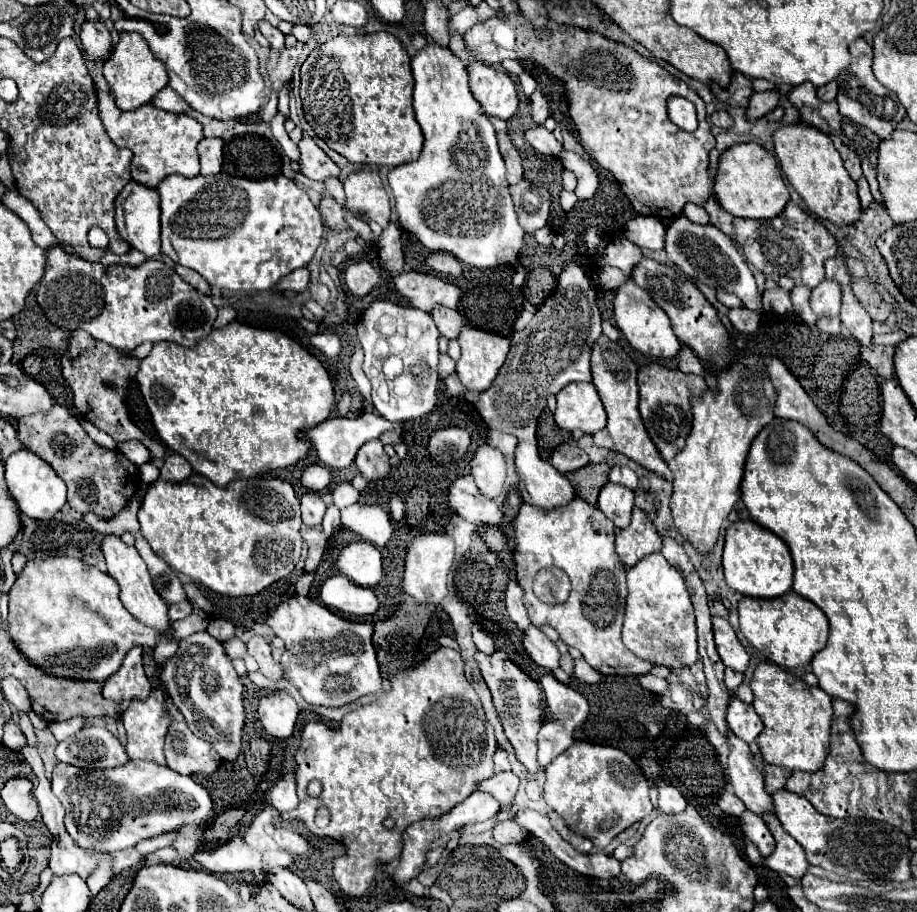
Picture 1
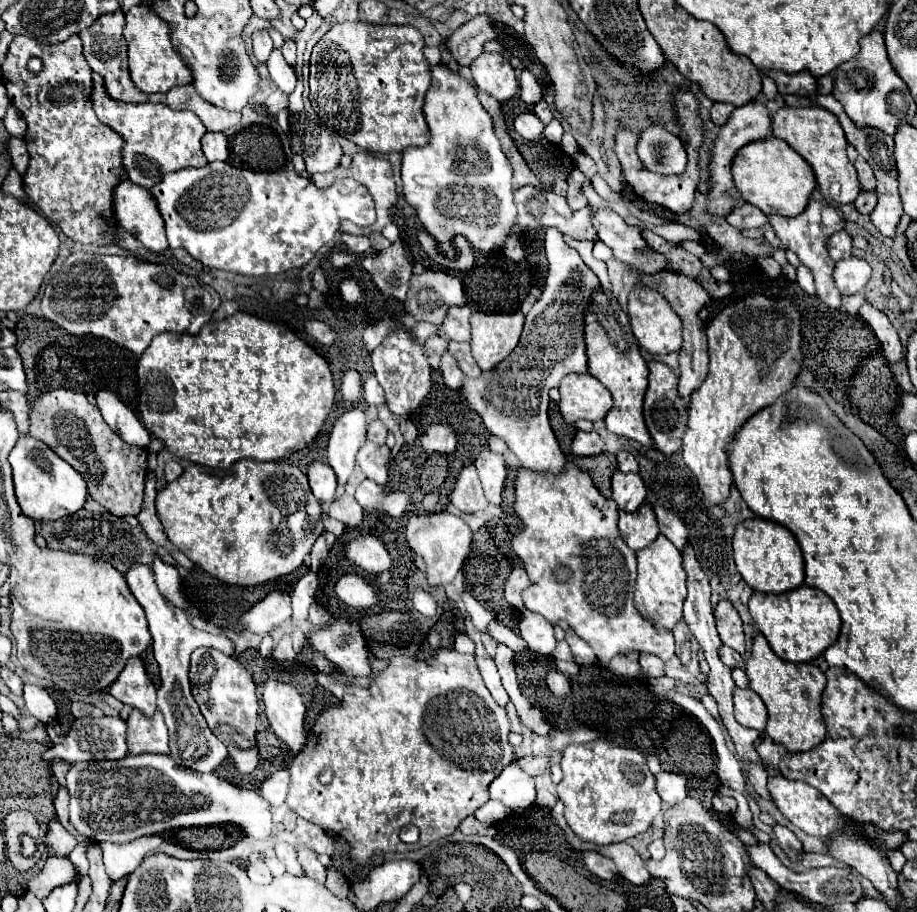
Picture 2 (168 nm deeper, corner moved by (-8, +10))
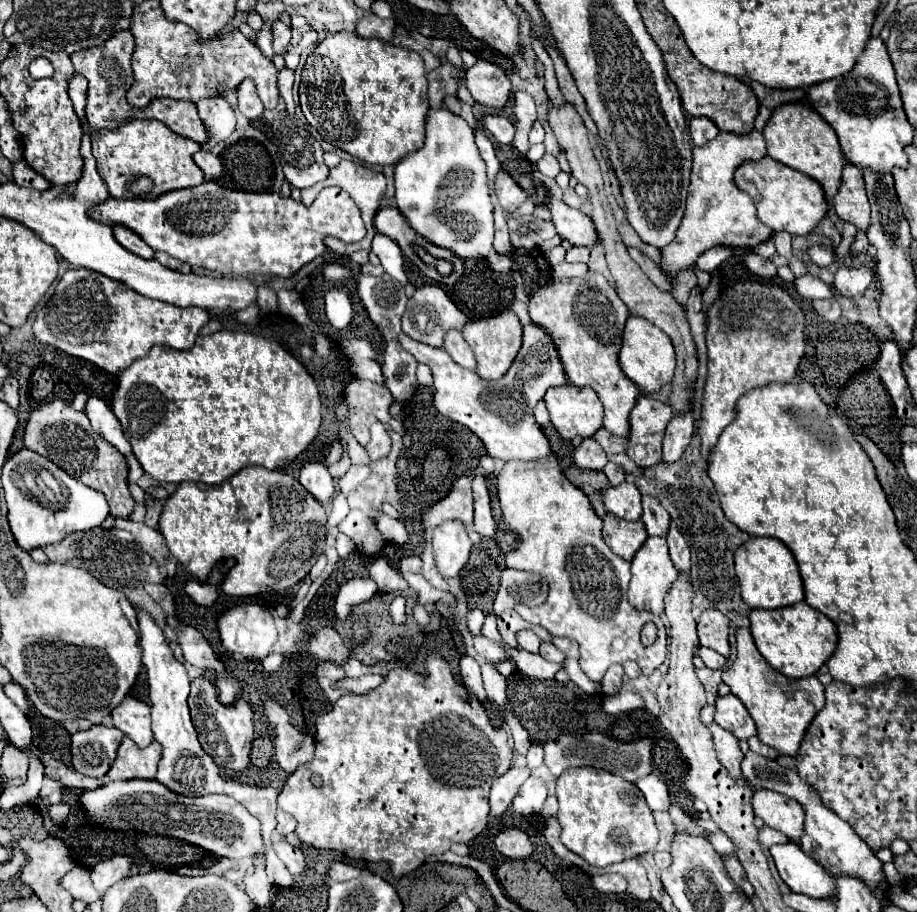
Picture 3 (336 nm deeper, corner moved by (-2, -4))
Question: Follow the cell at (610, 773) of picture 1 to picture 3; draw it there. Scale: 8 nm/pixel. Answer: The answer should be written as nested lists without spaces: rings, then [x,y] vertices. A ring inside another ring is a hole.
[[[569,768],[557,780],[559,812],[557,820],[563,828],[561,842],[591,866],[605,868],[627,858],[635,858],[655,848],[659,832],[653,822],[653,814],[641,794],[641,790],[599,768]]]

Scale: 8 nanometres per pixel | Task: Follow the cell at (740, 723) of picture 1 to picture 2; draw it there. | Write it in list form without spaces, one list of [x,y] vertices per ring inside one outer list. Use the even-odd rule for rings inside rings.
[[[735,688],[733,704],[735,704],[735,718],[739,724],[747,728],[755,728],[759,732],[765,730],[767,710],[763,700],[751,688]]]

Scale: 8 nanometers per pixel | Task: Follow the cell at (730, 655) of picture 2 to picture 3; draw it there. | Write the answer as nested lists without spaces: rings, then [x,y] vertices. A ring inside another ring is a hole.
[[[701,648],[699,656],[705,662],[705,666],[711,670],[725,670],[725,666],[727,666],[727,660],[709,648]]]

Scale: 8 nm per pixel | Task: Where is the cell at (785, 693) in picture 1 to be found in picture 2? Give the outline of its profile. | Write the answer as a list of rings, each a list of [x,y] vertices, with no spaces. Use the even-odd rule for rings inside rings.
[[[761,634],[753,636],[751,658],[745,662],[749,688],[753,688],[767,706],[769,720],[765,732],[791,752],[815,748],[825,738],[825,724],[821,720],[821,692],[825,688],[825,674],[815,664],[789,664],[775,656]]]

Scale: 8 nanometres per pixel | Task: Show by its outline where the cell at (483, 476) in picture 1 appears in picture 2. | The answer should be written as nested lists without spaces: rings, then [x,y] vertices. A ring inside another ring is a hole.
[[[483,450],[475,460],[475,468],[477,468],[477,474],[481,478],[485,498],[491,504],[499,506],[502,503],[503,482],[505,482],[505,476],[507,476],[503,456],[495,454],[491,450]]]

